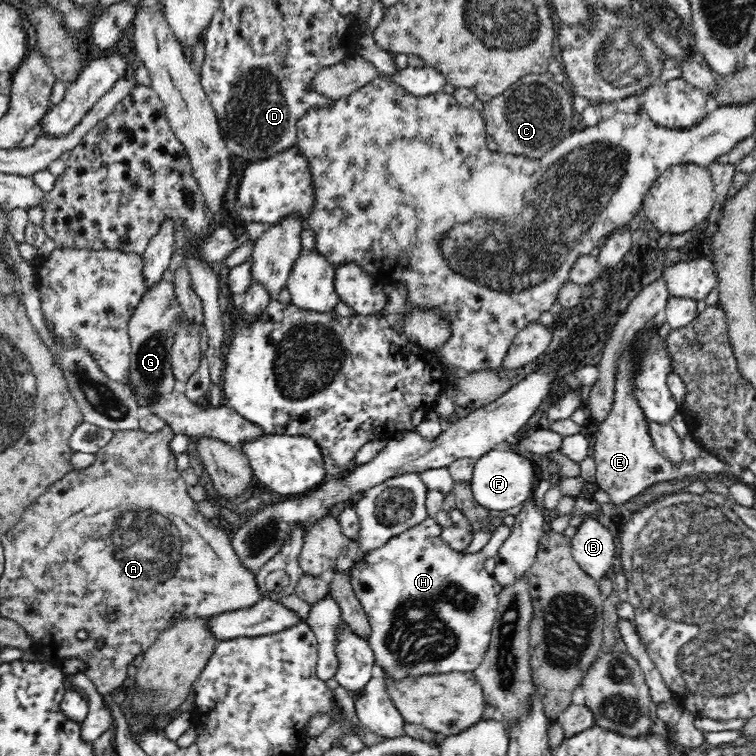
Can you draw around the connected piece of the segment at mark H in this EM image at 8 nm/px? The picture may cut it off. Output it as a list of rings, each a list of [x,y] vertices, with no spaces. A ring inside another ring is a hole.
[[[428,516],[417,526],[392,537],[382,548],[372,550],[372,554],[351,568],[351,586],[371,622],[369,646],[375,664],[394,680],[418,674],[472,673],[483,662],[489,648],[502,587],[486,572],[483,563],[497,556],[502,544],[510,538],[512,528],[492,518],[492,537],[475,556],[451,550],[442,541],[442,532],[444,528]]]

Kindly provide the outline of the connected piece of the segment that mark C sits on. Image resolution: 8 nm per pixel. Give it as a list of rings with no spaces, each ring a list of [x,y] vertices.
[[[528,74],[528,76],[520,78],[518,83],[499,94],[498,97],[484,103],[484,110],[482,110],[481,114],[485,121],[485,131],[494,137],[498,148],[504,153],[539,159],[548,150],[554,148],[556,144],[562,142],[563,138],[572,134],[574,129],[578,127],[572,113],[573,99],[574,97],[565,84],[556,84],[546,74]]]

